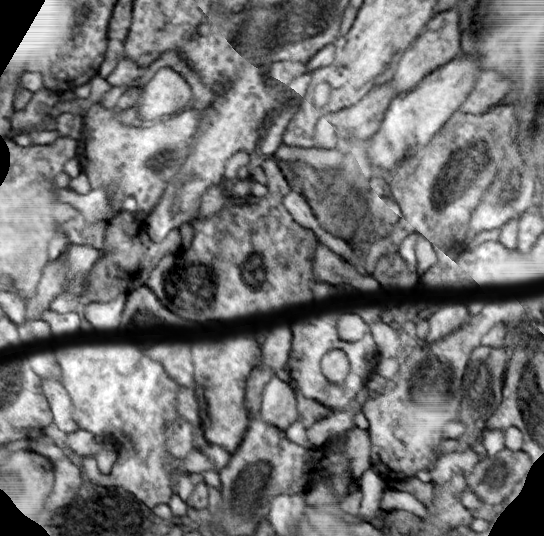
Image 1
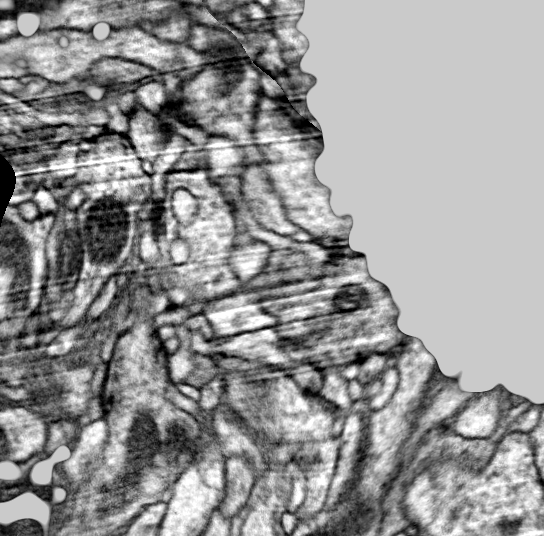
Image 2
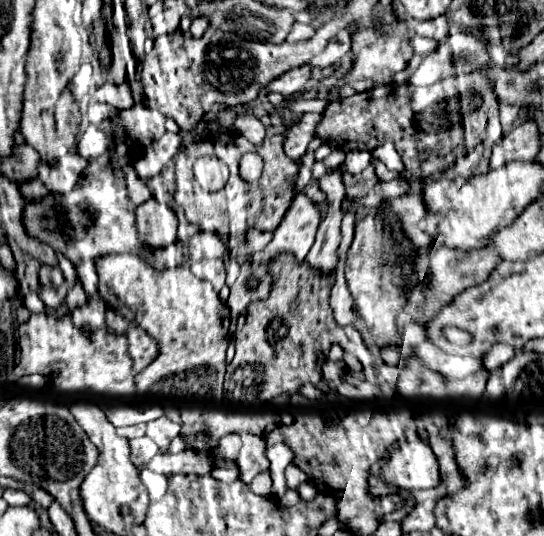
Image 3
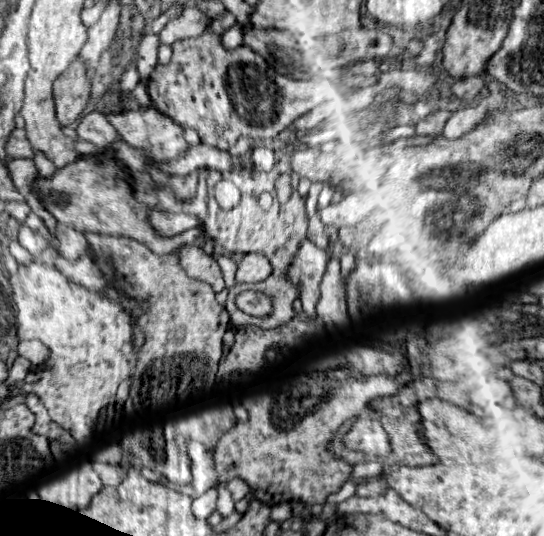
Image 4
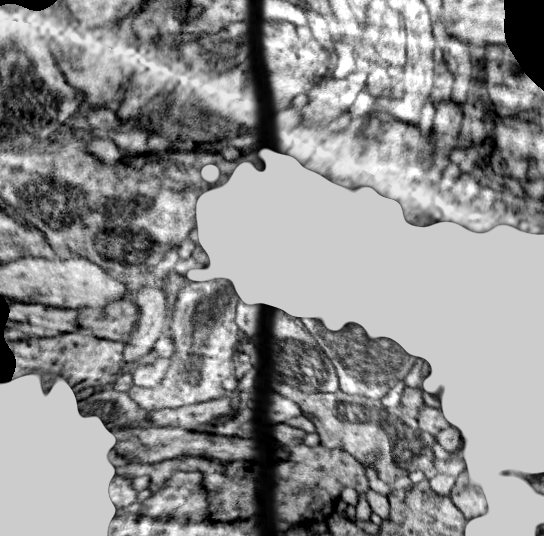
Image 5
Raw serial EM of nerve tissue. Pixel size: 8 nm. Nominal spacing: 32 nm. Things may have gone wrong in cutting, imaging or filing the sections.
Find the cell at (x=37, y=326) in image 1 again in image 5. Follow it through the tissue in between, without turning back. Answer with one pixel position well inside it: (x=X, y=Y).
(x=451, y=439)

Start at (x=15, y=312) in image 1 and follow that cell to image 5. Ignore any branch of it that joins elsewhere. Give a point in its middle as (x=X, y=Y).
(x=443, y=485)

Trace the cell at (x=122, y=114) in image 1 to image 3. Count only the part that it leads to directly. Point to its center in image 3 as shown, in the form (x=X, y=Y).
(x=376, y=488)

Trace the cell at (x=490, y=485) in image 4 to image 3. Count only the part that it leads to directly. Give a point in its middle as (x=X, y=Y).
(x=524, y=493)

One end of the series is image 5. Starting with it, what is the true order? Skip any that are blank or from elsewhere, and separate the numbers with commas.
5, 4, 2, 3, 1

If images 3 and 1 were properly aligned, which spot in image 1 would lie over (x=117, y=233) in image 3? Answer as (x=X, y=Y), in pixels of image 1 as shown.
(x=258, y=438)

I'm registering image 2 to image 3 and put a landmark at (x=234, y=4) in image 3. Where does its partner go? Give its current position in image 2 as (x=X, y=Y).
(x=56, y=231)

